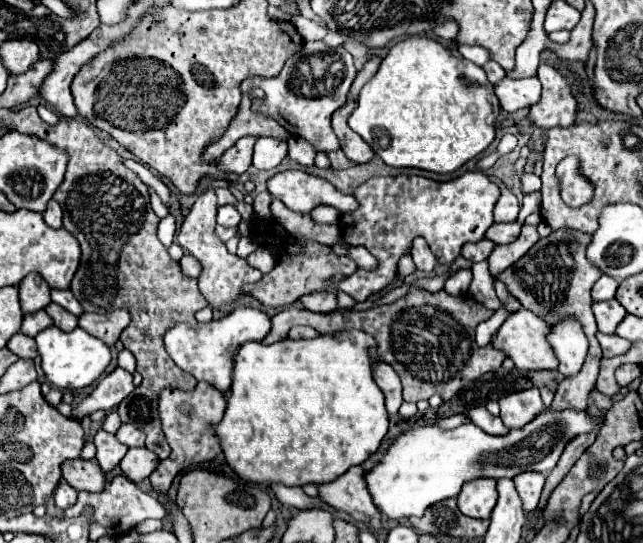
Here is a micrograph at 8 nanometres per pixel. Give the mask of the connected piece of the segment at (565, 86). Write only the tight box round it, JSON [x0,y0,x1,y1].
[526,61,578,127]

